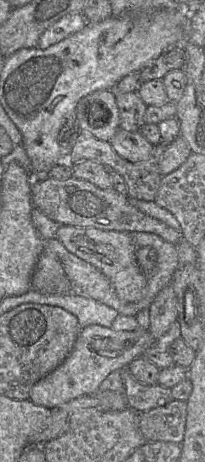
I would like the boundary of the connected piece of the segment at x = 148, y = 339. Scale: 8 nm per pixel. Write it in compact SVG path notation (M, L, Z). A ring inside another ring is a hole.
M100 325L82 328L64 362L31 388L29 401L52 409L73 399L94 395L110 373L127 369L134 359L142 357L156 342L149 330L114 331Z

